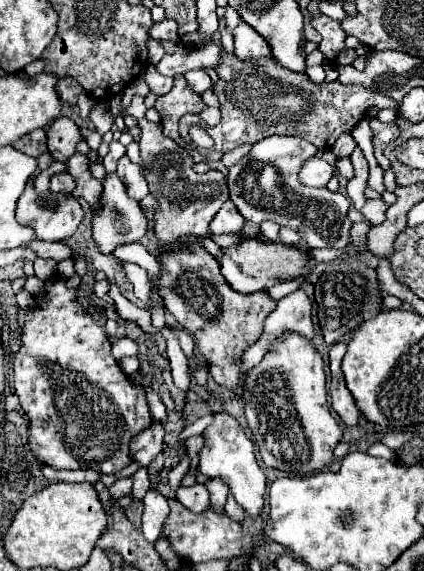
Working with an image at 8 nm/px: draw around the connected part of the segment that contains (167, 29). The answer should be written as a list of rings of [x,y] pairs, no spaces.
[[[163,20],[159,24],[155,24],[151,30],[149,30],[149,36],[153,36],[155,40],[179,40],[179,34],[177,34],[177,22],[173,20]]]

